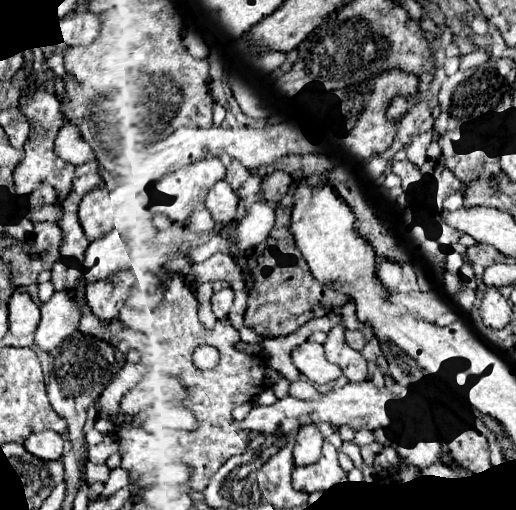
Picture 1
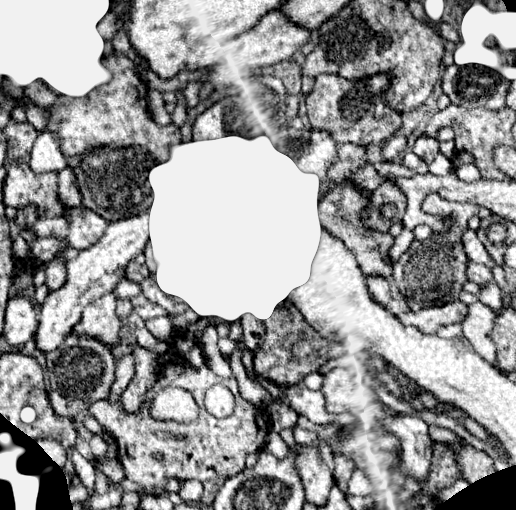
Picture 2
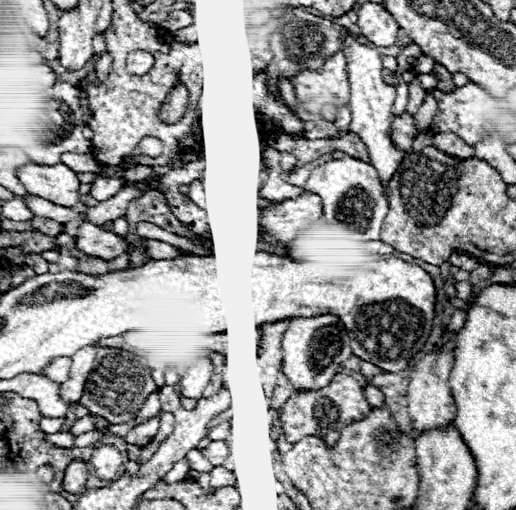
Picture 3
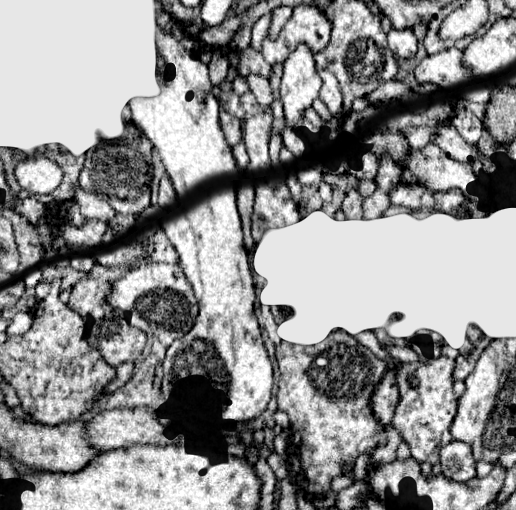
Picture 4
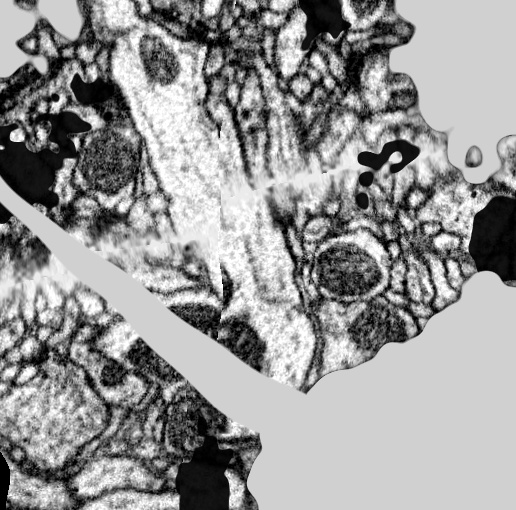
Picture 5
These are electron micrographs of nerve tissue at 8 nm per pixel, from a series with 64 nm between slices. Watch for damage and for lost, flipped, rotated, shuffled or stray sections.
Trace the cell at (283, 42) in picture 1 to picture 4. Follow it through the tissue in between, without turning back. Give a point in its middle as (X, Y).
(66, 449)

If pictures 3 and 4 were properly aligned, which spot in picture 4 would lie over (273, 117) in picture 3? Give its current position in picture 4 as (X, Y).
(378, 198)

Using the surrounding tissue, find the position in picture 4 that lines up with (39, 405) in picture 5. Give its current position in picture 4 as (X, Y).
(39, 356)

